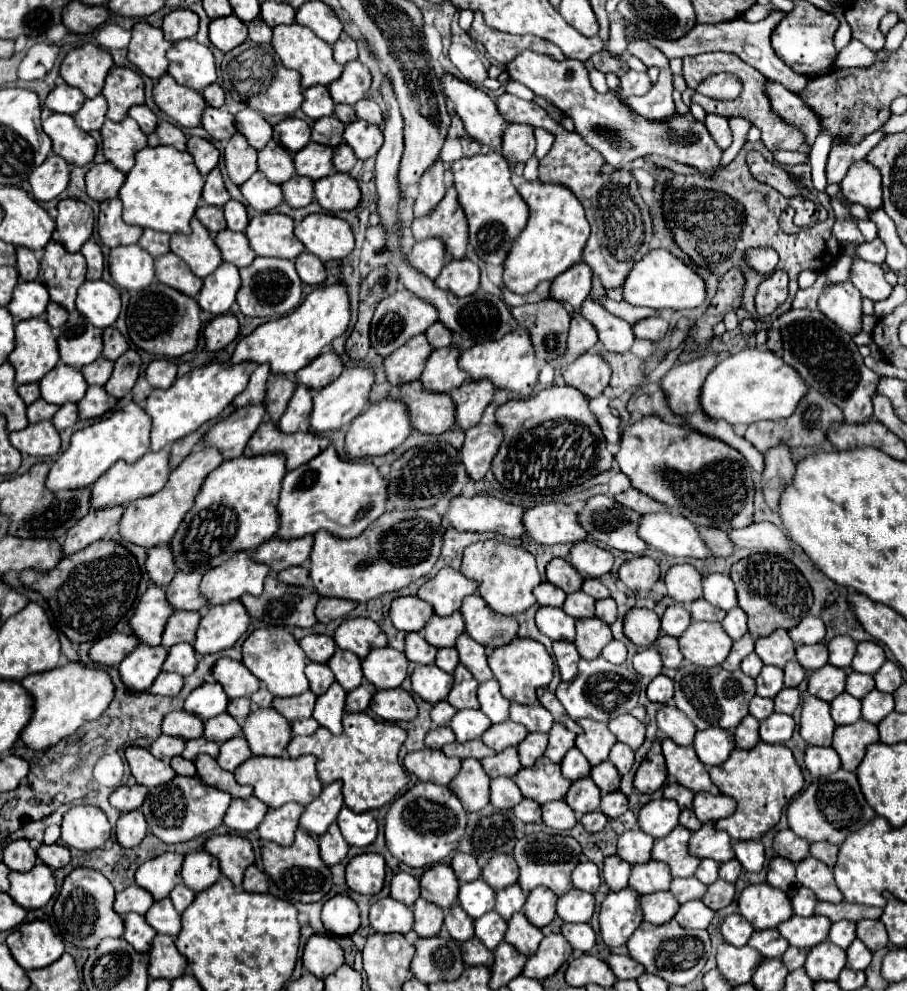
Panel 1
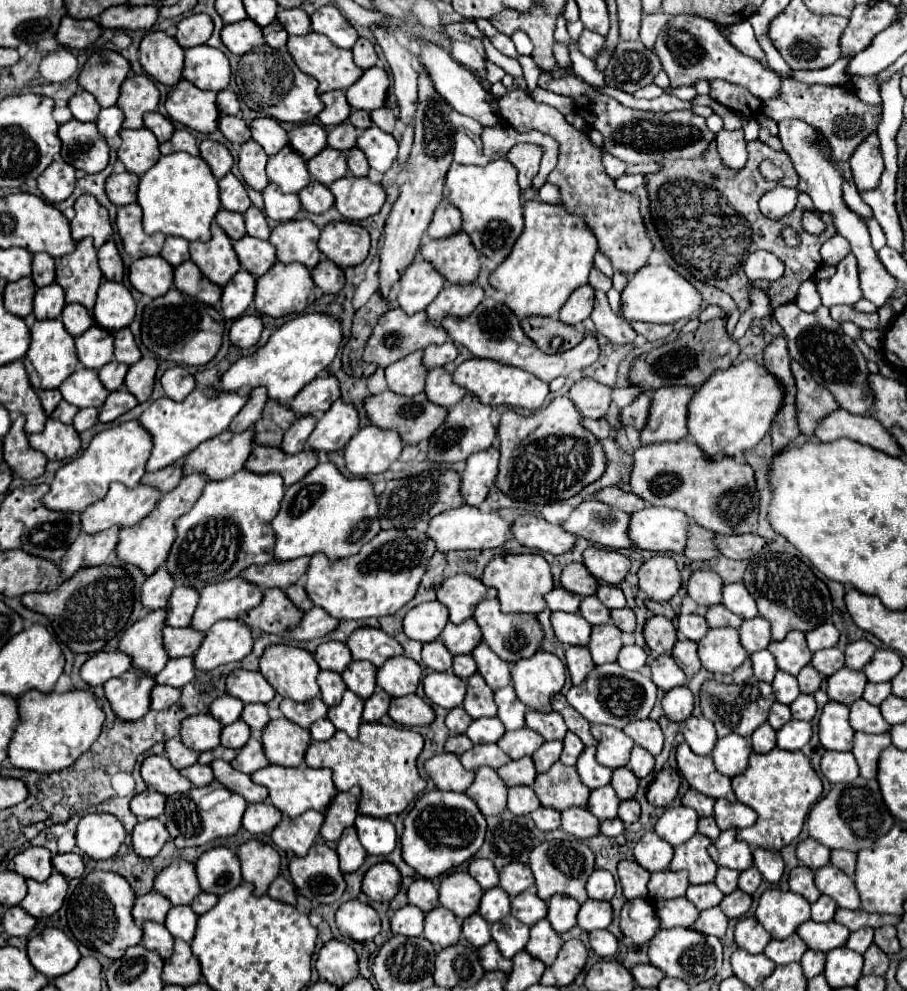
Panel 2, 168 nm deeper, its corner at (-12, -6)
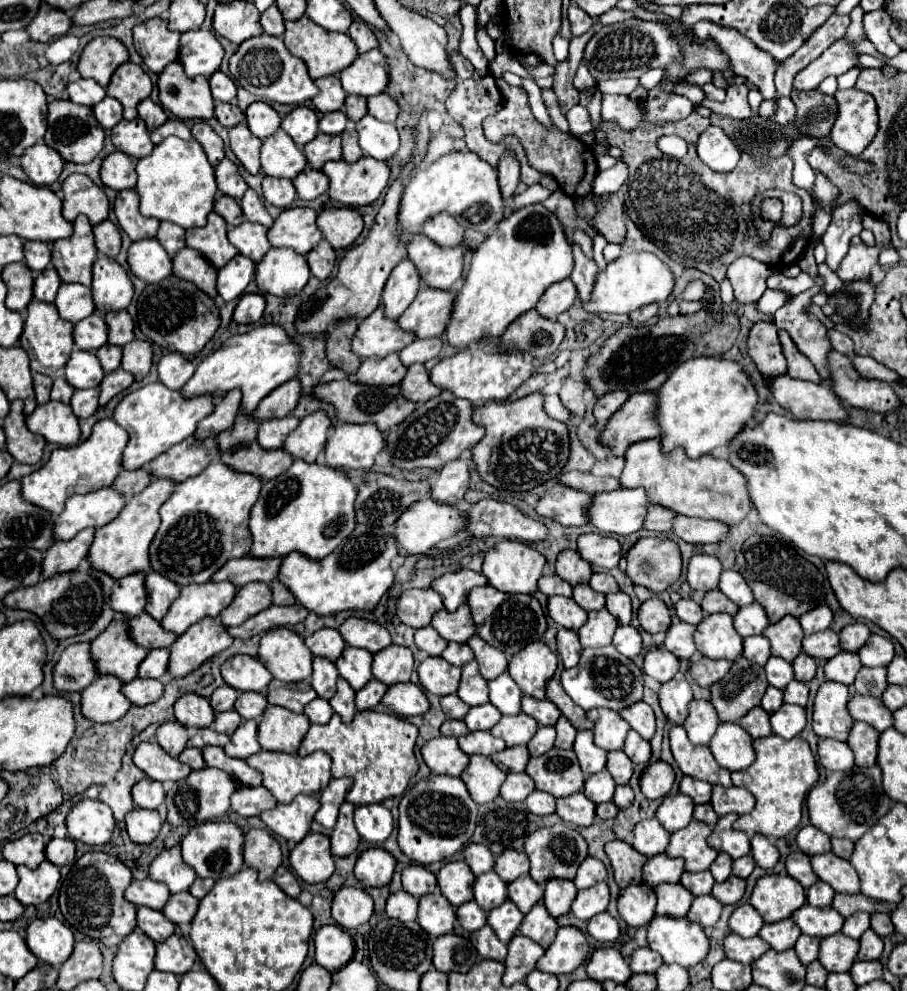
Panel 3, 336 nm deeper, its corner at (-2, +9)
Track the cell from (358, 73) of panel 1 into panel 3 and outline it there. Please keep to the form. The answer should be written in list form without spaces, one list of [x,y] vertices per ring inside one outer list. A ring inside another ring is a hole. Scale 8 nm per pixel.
[[[379,50],[359,54],[357,60],[341,72],[341,84],[347,94],[371,98],[381,94],[389,84],[387,56]]]

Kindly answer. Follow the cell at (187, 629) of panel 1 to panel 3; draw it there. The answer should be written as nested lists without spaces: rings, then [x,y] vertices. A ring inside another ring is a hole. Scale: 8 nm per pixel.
[[[147,612],[129,618],[127,630],[129,630],[129,638],[147,650],[169,648],[177,640],[177,636],[173,632],[165,632],[159,626],[159,622],[153,620]]]

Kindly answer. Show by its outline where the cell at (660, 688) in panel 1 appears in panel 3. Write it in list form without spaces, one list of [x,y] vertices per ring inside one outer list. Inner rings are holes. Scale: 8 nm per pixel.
[[[673,678],[659,688],[661,710],[673,724],[683,724],[689,716],[689,702],[693,700],[691,686],[685,678]]]

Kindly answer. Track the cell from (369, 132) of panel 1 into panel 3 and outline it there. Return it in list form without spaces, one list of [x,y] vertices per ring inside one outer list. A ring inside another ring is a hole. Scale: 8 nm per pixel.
[[[367,114],[361,122],[357,122],[357,132],[359,146],[365,156],[389,160],[399,150],[399,132],[395,124],[379,122],[377,118]]]

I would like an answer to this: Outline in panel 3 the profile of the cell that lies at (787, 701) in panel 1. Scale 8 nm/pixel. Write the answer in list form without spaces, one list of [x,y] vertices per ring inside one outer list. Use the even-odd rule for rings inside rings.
[[[793,680],[791,684],[787,684],[787,688],[785,688],[785,702],[789,702],[789,704],[805,706],[807,704],[807,696],[809,696],[807,684],[801,684],[797,680]]]

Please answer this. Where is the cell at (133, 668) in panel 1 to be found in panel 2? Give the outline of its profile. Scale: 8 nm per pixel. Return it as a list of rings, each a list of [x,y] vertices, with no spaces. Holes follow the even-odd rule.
[[[135,667],[127,673],[109,679],[105,683],[105,697],[109,699],[115,715],[125,721],[141,719],[151,707],[151,689],[155,687],[155,677],[147,675]]]

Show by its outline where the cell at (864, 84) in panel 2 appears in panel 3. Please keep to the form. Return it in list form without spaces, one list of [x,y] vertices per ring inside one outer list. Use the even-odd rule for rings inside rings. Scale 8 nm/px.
[[[857,88],[835,92],[835,100],[837,100],[839,110],[837,110],[837,120],[831,128],[829,138],[837,148],[845,150],[847,154],[859,156],[871,144],[871,140],[877,132],[877,106],[875,106],[875,100],[873,100],[871,94],[861,92]]]

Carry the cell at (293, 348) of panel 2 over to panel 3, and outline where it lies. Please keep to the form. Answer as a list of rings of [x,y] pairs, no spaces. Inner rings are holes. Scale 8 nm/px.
[[[259,326],[245,334],[231,336],[221,344],[217,352],[207,356],[195,370],[193,378],[181,388],[181,394],[185,398],[193,396],[225,396],[231,390],[241,390],[241,414],[251,414],[257,404],[273,392],[283,382],[295,378],[297,366],[299,366],[299,346],[291,342],[291,338],[285,334],[281,326]]]

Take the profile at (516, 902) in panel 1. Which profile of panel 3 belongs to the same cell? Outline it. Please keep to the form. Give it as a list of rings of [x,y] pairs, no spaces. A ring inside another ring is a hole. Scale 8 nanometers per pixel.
[[[529,874],[509,884],[509,900],[513,900],[523,914],[527,914],[541,898],[543,898],[543,884],[537,884]]]

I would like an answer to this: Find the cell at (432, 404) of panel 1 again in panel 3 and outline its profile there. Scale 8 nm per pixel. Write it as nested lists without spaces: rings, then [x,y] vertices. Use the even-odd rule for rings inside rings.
[[[349,378],[317,384],[313,388],[313,396],[327,404],[333,404],[337,420],[353,424],[375,424],[381,432],[387,432],[391,426],[401,424],[401,420],[405,420],[405,416],[415,410],[415,404],[401,396],[399,386],[361,386],[357,382],[351,382]]]

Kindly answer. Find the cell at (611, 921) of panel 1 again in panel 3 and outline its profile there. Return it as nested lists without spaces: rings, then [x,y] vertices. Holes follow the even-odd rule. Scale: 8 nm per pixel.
[[[637,884],[621,890],[619,916],[629,926],[647,926],[655,916],[655,892],[647,884]]]

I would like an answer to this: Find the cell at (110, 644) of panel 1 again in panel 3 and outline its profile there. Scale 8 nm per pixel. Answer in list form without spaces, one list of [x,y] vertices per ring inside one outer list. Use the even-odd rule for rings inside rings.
[[[71,644],[53,668],[53,686],[59,692],[81,692],[97,676],[89,644]]]

